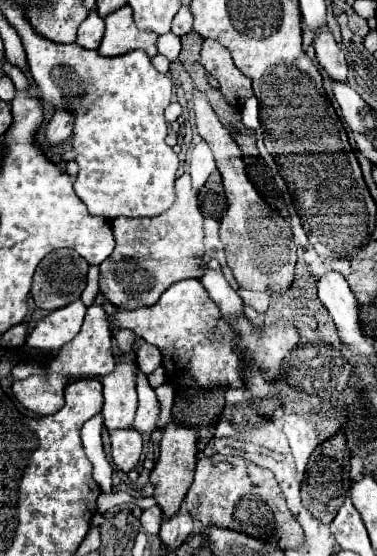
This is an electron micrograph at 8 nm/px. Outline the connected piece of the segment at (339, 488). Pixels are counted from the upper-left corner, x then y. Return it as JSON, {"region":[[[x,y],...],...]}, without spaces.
{"region":[[[339,432],[331,438],[327,438],[321,446],[317,446],[317,450],[311,454],[309,458],[309,468],[305,472],[305,480],[301,484],[301,498],[303,498],[303,506],[321,522],[331,524],[335,514],[339,512],[339,508],[343,506],[347,492],[351,488],[351,478],[349,478],[349,448],[345,442],[345,436]]]}

